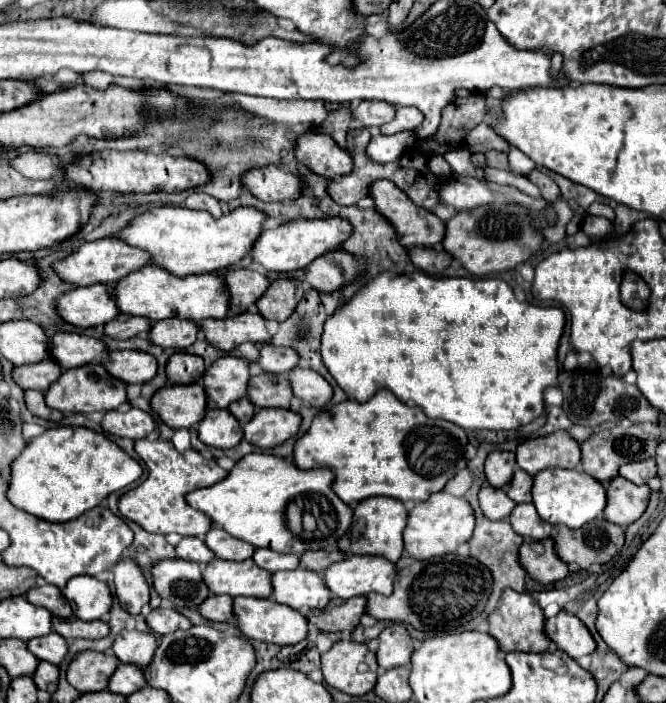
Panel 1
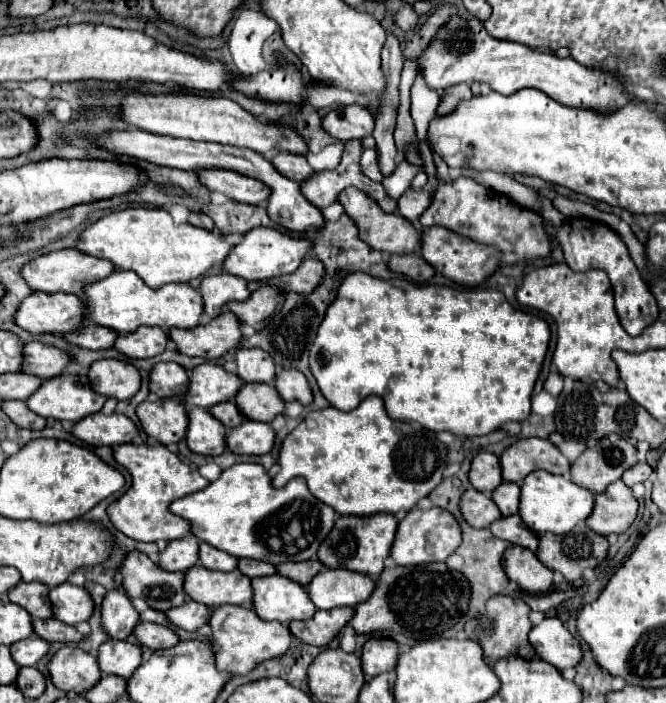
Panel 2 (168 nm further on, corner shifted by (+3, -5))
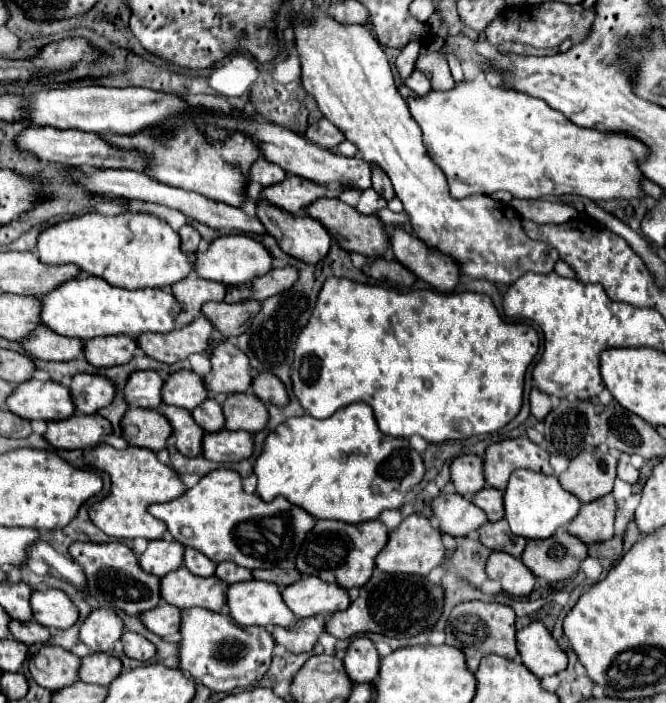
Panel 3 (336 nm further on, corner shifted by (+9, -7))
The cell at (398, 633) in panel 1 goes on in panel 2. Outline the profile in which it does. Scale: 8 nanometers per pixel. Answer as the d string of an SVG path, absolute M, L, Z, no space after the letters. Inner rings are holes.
M370 637L362 647L362 671L366 679L372 679L378 673L392 671L398 661L398 645L392 639Z

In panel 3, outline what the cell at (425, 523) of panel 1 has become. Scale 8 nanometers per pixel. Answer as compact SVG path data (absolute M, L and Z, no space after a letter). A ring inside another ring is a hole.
M410 515L390 533L386 547L376 557L376 567L386 573L414 573L426 577L434 567L442 563L444 555L446 555L446 547L442 543L440 529L432 527L430 519L426 517Z

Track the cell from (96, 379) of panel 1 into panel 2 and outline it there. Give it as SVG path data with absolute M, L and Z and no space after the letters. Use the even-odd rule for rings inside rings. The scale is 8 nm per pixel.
M58 375L44 381L26 401L30 411L58 421L78 421L98 413L106 397L94 395L86 375Z

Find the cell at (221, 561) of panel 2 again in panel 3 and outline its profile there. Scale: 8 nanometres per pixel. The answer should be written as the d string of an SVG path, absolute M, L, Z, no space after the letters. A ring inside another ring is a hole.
M186 549L186 553L184 553L184 565L192 573L196 573L200 577L210 577L216 571L216 563L208 561L208 557L204 557L202 553L196 553L196 549Z

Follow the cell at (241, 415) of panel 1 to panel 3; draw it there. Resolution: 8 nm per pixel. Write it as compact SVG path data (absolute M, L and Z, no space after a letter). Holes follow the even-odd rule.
M206 399L202 405L198 405L198 407L192 411L192 417L194 417L194 421L196 421L206 433L220 431L220 429L224 427L222 407L220 407L214 399Z

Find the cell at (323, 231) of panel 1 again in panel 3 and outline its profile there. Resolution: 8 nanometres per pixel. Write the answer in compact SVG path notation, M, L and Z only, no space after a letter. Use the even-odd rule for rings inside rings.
M246 233L218 237L212 241L212 245L208 247L206 253L196 253L196 257L198 257L194 263L196 273L204 279L218 281L224 285L240 285L240 283L254 281L256 277L270 273L274 267L272 253L268 253L268 249L264 249L264 245L260 245L260 241L252 239Z

